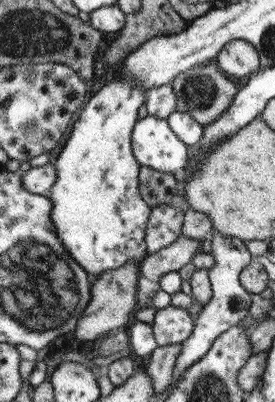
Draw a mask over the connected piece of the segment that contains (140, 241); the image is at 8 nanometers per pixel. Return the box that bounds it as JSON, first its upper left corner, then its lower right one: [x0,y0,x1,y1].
[49,74,151,278]

